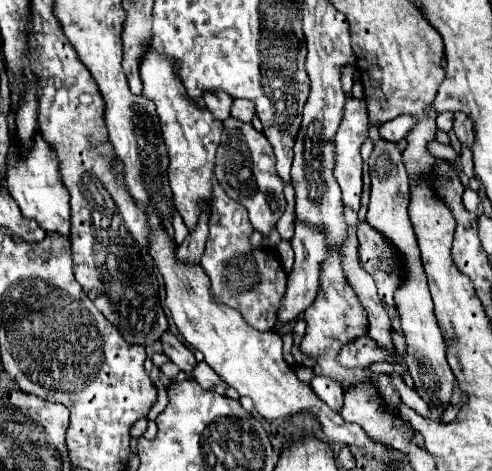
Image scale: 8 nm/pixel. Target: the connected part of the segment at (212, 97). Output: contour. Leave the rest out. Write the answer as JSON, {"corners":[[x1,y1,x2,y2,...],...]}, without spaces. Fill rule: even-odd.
{"corners":[[207,92,207,96,203,96,209,112,217,118,217,120,227,120,229,112,231,112,231,96,227,96,227,92]]}

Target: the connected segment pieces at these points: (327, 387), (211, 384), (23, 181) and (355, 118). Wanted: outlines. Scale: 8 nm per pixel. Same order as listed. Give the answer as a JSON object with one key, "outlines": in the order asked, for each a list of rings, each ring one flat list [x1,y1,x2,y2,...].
{"outlines":[[[315,376,309,384,311,384,313,392,315,392,327,406,331,406,335,412,341,410,341,406,343,406,343,390,341,390,341,386,339,386,335,380,331,380,331,378,327,378,327,376]],[[199,362,199,364,195,366,193,378,195,378,203,388,207,388,207,390,213,390,213,392,223,394,223,396,229,396,229,398,239,398,239,394,237,394,227,382,223,382,205,362]],[[39,136,39,144,35,146,35,152,23,160,23,164,15,164,15,144,9,150,9,166,7,166,7,188,17,206,21,208,23,216,29,220,35,220,47,236,59,234,69,236,71,234,71,212,69,212,69,192,65,190,61,176,59,176,59,162,55,160,55,152,43,144,43,138]],[[349,98,345,102,345,110,343,110,343,120,341,120,341,126,337,130,337,136,335,136,335,180,339,182,341,190,343,190,343,202,347,208,359,212,361,208,361,190,363,190,363,182,361,182,361,154,359,154,359,148,367,136,367,128,369,128,369,120,367,120,367,106,363,100,355,100,355,98]]]}

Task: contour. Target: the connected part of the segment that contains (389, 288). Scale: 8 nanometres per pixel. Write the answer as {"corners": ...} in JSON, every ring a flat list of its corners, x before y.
{"corners":[[367,220,357,222,359,262,363,270,375,280,381,302,395,306,395,292,405,280,405,262,401,252]]}

